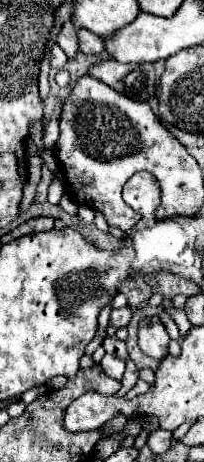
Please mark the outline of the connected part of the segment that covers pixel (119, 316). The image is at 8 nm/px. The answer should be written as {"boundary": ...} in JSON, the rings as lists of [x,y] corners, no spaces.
{"boundary":[[[129,307],[113,309],[113,311],[111,311],[111,325],[113,325],[115,329],[119,329],[119,327],[127,327],[129,319],[131,319],[131,309],[129,309]]]}

